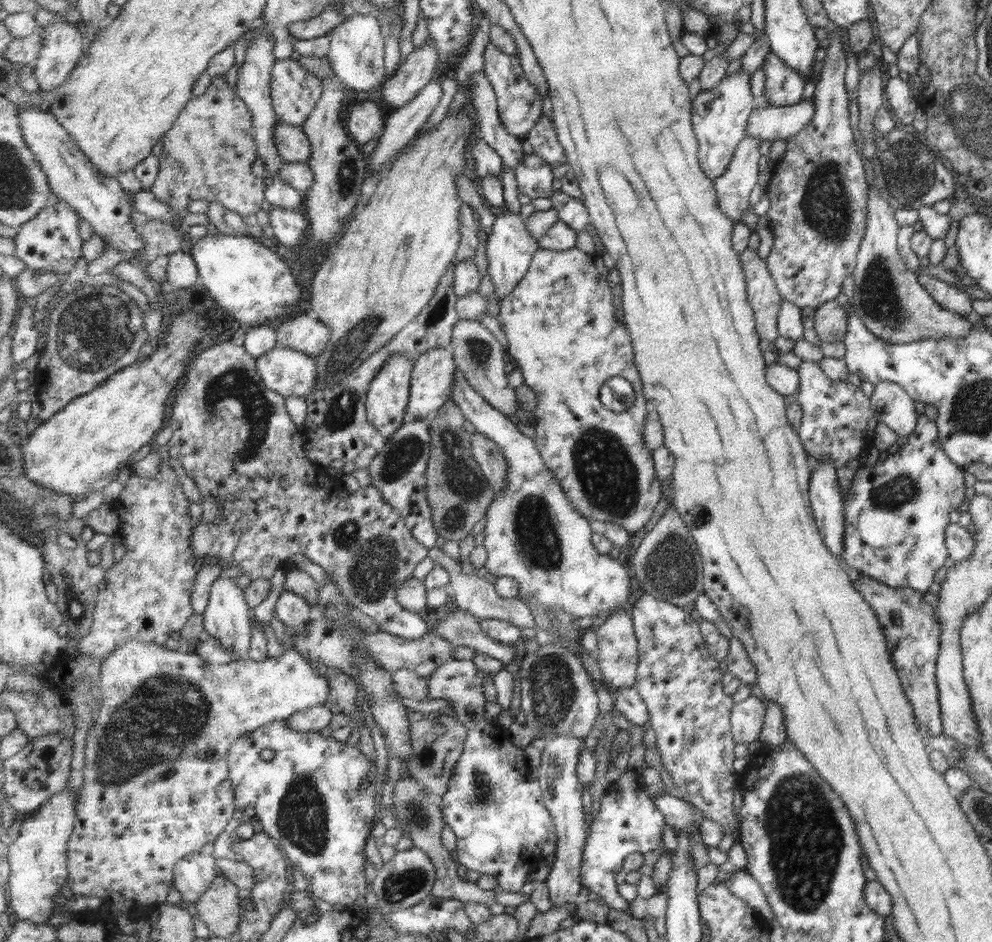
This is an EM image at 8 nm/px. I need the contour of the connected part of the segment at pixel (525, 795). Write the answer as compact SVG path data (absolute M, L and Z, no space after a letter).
M455 659L446 662L446 665L437 668L437 670L428 678L429 697L435 700L443 699L453 704L452 708L454 708L457 720L461 721L468 728L466 747L461 755L460 762L457 763L455 775L453 775L450 780L448 791L438 801L442 808L442 813L444 814L444 821L458 838L454 852L457 862L463 864L463 866L469 870L479 872L481 875L493 875L494 877L497 877L499 887L507 892L521 892L521 888L525 886L529 874L534 872L537 865L540 862L547 860L550 854L556 854L560 838L557 836L556 824L553 820L552 814L544 803L544 792L540 787L540 779L536 775L537 772L532 771L532 769L529 768L529 764L527 764L527 760L525 760L525 752L523 752L521 748L517 748L515 744L501 744L501 742L505 742L505 738L501 738L501 728L499 728L499 723L491 724L486 717L487 701L485 700L485 694L483 694L483 685L485 685L486 678L489 678L490 675L491 674L482 671L480 668L477 668L477 665L473 660Z

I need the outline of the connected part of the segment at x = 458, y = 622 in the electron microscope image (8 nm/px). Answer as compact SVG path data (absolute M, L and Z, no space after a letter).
M469 612L449 613L443 621L431 621L431 632L443 635L455 646L467 646L477 653L483 653L497 660L509 663L517 650L512 644L503 644L487 635L480 626L479 620Z

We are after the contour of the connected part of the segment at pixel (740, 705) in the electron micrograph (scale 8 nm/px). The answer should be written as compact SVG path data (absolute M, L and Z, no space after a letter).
M749 696L732 706L732 737L737 744L749 745L758 740L766 705L764 700Z

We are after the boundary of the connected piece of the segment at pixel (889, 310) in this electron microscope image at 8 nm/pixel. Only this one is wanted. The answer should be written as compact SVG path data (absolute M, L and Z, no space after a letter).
M873 185L868 189L865 232L856 252L852 270L853 295L849 306L863 326L878 339L891 344L905 344L921 339L965 336L974 324L965 317L943 310L917 282L915 272L906 269L900 259L896 234L900 227L893 219L893 210Z

